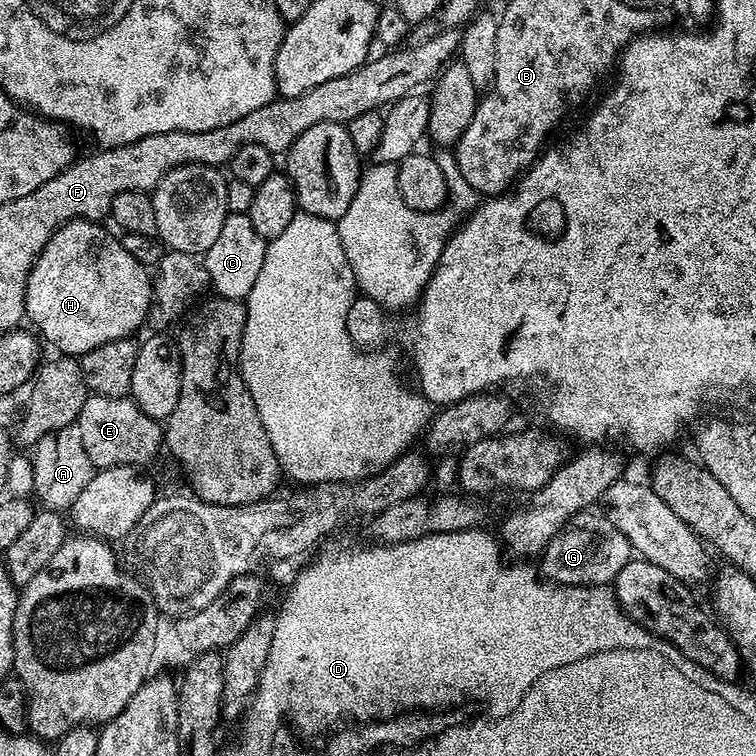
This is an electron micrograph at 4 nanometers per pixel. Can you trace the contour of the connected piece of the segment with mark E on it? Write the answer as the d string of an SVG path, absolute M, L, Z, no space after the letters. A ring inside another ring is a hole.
M90 394L74 424L81 428L86 455L96 470L127 464L148 466L144 464L162 452L161 421L150 418L131 398Z

